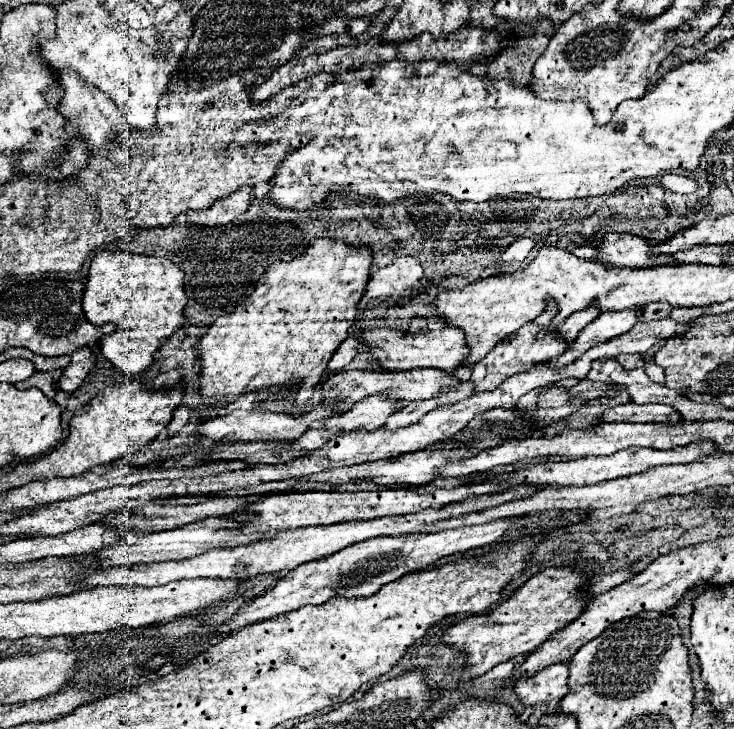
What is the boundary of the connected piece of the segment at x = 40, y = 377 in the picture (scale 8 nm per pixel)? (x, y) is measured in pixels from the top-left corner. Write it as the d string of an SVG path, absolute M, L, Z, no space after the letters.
M52 370L52 372L34 372L30 378L22 380L22 382L16 382L22 390L24 388L40 388L48 398L54 398L56 394L56 382L60 378L60 370Z

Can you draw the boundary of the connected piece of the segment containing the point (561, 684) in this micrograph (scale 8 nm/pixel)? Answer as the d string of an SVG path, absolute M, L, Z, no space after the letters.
M552 664L542 668L536 676L516 680L514 690L524 706L548 704L550 712L554 712L568 694L568 674L568 664Z

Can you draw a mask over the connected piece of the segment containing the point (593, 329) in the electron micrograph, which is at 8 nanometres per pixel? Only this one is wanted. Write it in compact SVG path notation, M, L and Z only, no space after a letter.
M628 308L628 310L622 310L622 312L602 312L592 324L588 324L580 336L568 346L568 350L550 360L552 366L566 366L566 364L572 364L574 360L578 360L588 348L604 342L604 340L612 340L616 336L620 336L622 332L628 332L636 322L638 322L638 316L640 316L642 308Z

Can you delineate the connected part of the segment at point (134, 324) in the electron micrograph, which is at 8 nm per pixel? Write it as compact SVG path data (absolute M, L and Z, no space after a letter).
M104 250L92 258L82 310L92 324L116 324L116 330L100 340L100 352L112 366L126 374L148 370L154 352L184 324L182 310L188 298L182 278L182 270L168 258L140 256L124 250Z

